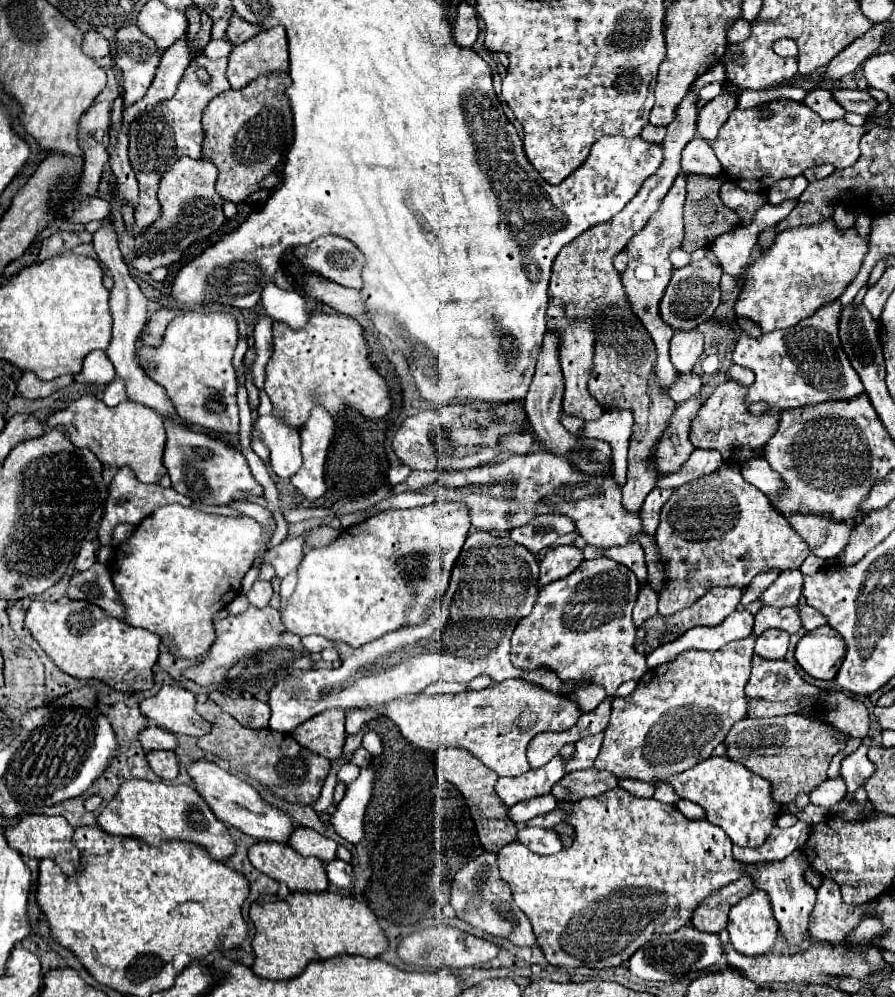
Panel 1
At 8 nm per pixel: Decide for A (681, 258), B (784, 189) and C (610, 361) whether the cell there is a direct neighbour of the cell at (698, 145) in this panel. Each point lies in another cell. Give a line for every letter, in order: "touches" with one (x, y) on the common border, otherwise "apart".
A: apart
B: apart
C: touches (682, 153)

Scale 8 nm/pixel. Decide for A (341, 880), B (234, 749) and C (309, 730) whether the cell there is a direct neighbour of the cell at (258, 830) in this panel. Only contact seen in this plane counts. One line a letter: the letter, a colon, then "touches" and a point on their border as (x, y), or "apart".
A: apart
B: touches (231, 769)
C: apart

